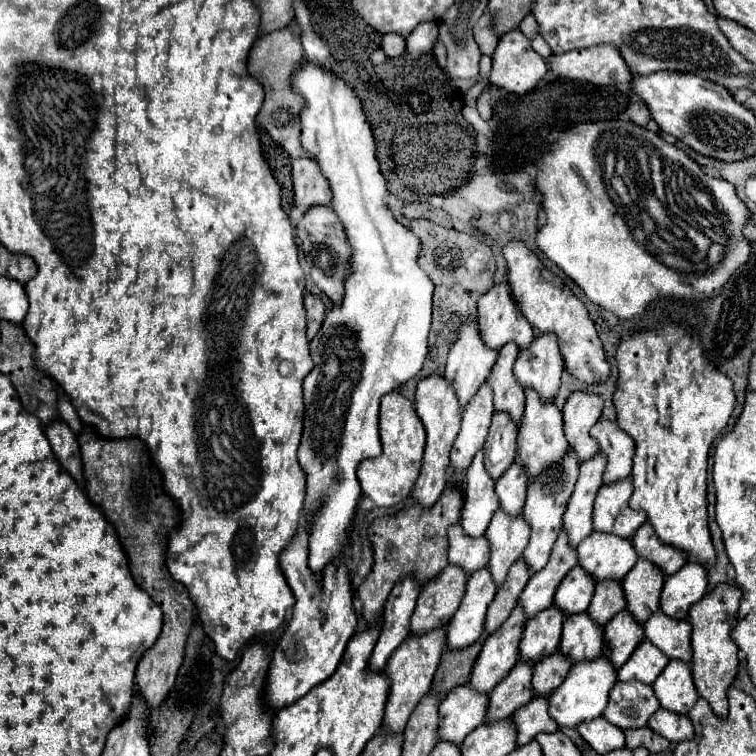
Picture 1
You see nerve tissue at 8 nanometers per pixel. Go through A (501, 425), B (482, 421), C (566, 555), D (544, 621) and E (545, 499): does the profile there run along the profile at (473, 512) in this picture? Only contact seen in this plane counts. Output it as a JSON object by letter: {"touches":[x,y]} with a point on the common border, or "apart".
{"A":{"touches":[484,467]},"B":{"touches":[472,460]},"C":"apart","D":"apart","E":"apart"}

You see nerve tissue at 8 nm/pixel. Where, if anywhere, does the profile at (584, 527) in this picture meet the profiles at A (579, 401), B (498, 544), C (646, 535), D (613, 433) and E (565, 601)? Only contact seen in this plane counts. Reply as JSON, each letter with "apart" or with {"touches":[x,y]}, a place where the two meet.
{"A":{"touches":[590,458]},"B":"apart","C":"apart","D":{"touches":[605,466]},"E":"apart"}

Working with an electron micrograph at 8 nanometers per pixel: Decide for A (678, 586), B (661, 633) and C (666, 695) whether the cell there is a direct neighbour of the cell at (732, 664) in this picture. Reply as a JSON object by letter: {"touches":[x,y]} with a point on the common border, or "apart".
{"A":{"touches":[695,603]},"B":{"touches":[690,639]},"C":{"touches":[693,681]}}

